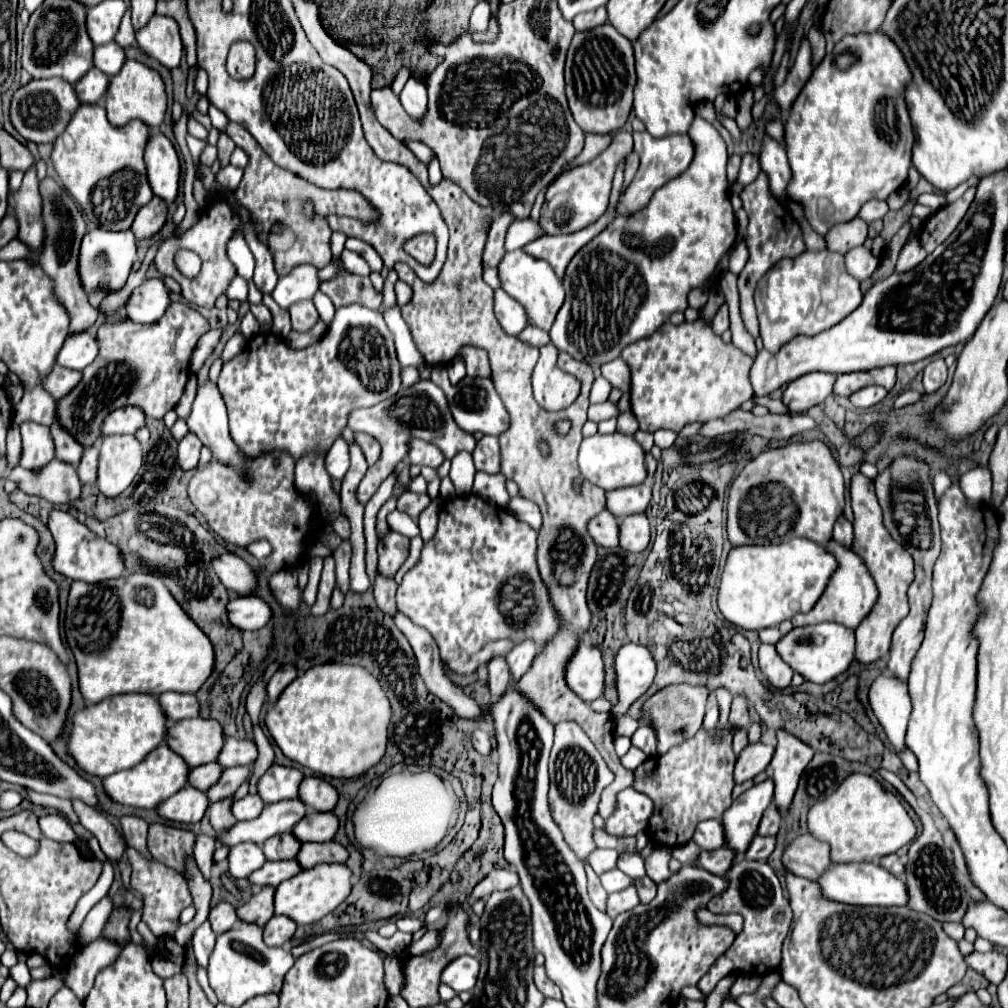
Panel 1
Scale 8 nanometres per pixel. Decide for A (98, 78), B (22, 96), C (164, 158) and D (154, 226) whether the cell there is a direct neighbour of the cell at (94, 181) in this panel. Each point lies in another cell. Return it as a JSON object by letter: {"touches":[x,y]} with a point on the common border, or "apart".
{"A":{"touches":[91,103]},"B":{"touches":[68,124]},"C":{"touches":[145,164]},"D":{"touches":[139,210]}}

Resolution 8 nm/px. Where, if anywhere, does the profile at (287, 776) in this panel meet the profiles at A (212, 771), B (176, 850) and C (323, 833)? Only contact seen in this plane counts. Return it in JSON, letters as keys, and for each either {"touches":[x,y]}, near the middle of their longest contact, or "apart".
{"A":"apart","B":"apart","C":"apart"}

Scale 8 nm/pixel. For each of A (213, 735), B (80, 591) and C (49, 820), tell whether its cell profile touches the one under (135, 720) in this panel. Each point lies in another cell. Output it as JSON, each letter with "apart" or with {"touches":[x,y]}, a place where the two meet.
{"A":{"touches":[166,732]},"B":{"touches":[123,693]},"C":"apart"}

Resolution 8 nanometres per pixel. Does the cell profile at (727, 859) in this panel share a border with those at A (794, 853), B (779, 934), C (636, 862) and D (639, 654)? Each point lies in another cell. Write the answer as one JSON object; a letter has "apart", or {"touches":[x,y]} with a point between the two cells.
{"A":"apart","B":{"touches":[731,867]},"C":"apart","D":"apart"}

